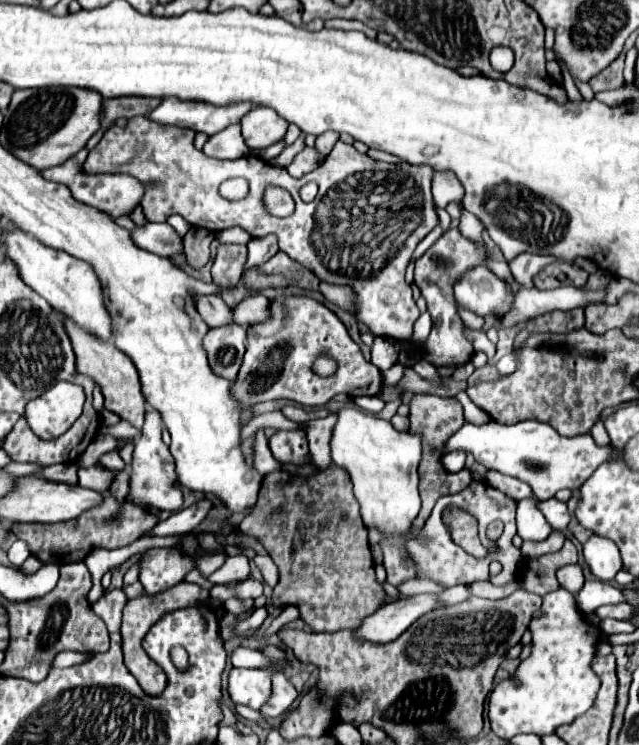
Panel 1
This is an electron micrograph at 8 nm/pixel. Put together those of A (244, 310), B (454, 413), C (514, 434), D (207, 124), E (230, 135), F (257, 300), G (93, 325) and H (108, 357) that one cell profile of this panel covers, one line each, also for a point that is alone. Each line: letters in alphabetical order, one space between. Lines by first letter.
A F
B
C
D
E
G
H

